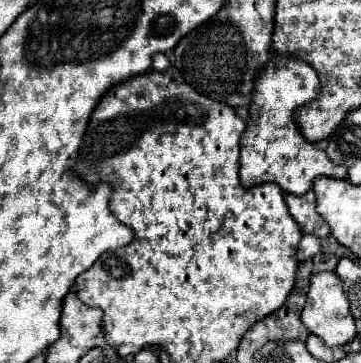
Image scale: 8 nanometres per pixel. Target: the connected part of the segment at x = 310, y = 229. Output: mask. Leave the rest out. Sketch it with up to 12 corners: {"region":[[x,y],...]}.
{"region":[[314,193],[284,195],[302,233],[328,237],[328,223],[314,209]]}

